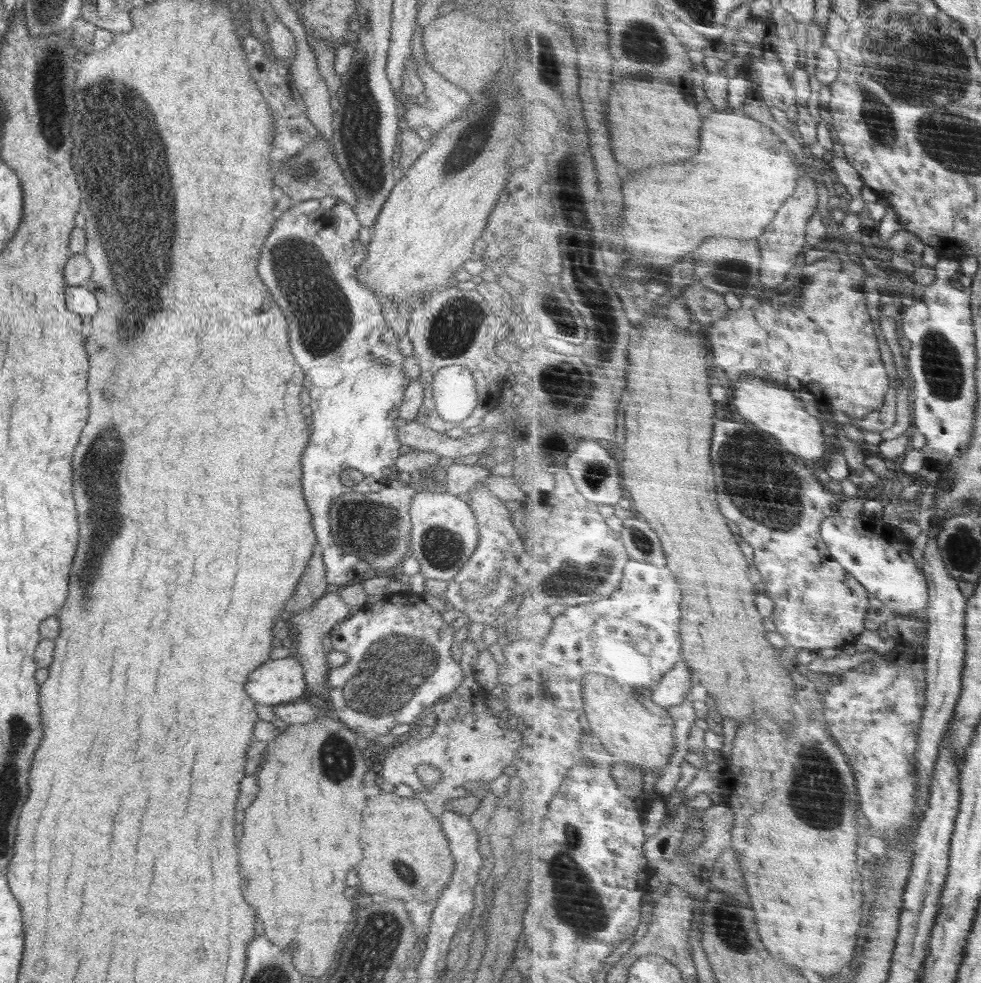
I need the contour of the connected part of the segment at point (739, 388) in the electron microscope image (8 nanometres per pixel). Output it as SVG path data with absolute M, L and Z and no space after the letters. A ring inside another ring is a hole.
M742 374L740 380L736 380L732 387L735 398L733 402L738 412L744 416L742 420L748 420L764 432L772 433L786 449L800 455L809 464L828 456L832 440L824 434L825 420L821 416L808 414L808 410L804 407L804 400L800 399L797 392L786 389L784 385L769 377L760 378L748 374Z

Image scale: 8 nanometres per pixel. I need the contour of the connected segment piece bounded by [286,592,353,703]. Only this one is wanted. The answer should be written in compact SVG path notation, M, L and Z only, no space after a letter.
M337 592L326 594L312 609L286 615L290 623L296 625L298 631L297 641L293 646L293 655L300 661L304 669L305 681L307 682L308 693L311 697L315 697L318 701L325 703L326 694L326 676L331 669L329 666L326 653L322 647L324 637L336 626L339 622L346 620L353 613L353 609L348 607L338 596Z

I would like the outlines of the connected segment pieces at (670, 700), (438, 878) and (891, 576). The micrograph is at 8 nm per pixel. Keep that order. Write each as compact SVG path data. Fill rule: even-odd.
M681 658L680 662L664 678L656 695L654 695L655 699L663 703L668 709L670 706L684 704L684 700L688 700L688 694L692 690L692 680L690 679L692 674L686 659Z
M382 791L367 797L362 812L362 830L362 845L370 846L372 840L372 850L363 847L366 858L361 860L362 866L358 868L366 892L404 902L414 898L420 904L440 898L440 892L452 880L455 864L446 833L442 831L441 819L432 815L422 799L416 796L404 798L395 792Z
M838 514L827 518L823 524L823 538L834 558L848 566L848 572L860 578L868 590L872 590L884 606L890 606L897 614L911 615L929 608L929 580L925 569L918 566L912 554L912 542L902 535L897 527L887 526L880 540L870 540L862 534L862 522ZM876 568L876 572L874 572Z

